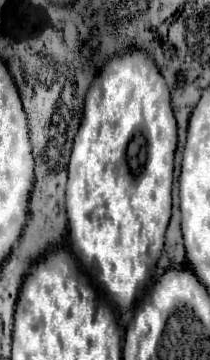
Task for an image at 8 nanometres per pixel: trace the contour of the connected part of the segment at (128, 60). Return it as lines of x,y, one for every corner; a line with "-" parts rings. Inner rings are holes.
144,51
116,53
92,81
84,117
74,137
74,147
68,163
66,213
70,243
90,273
94,283
104,289
112,303
126,311
146,287
156,261
164,247
164,233
172,217
172,183
174,183
174,151
178,143
172,99
160,69

